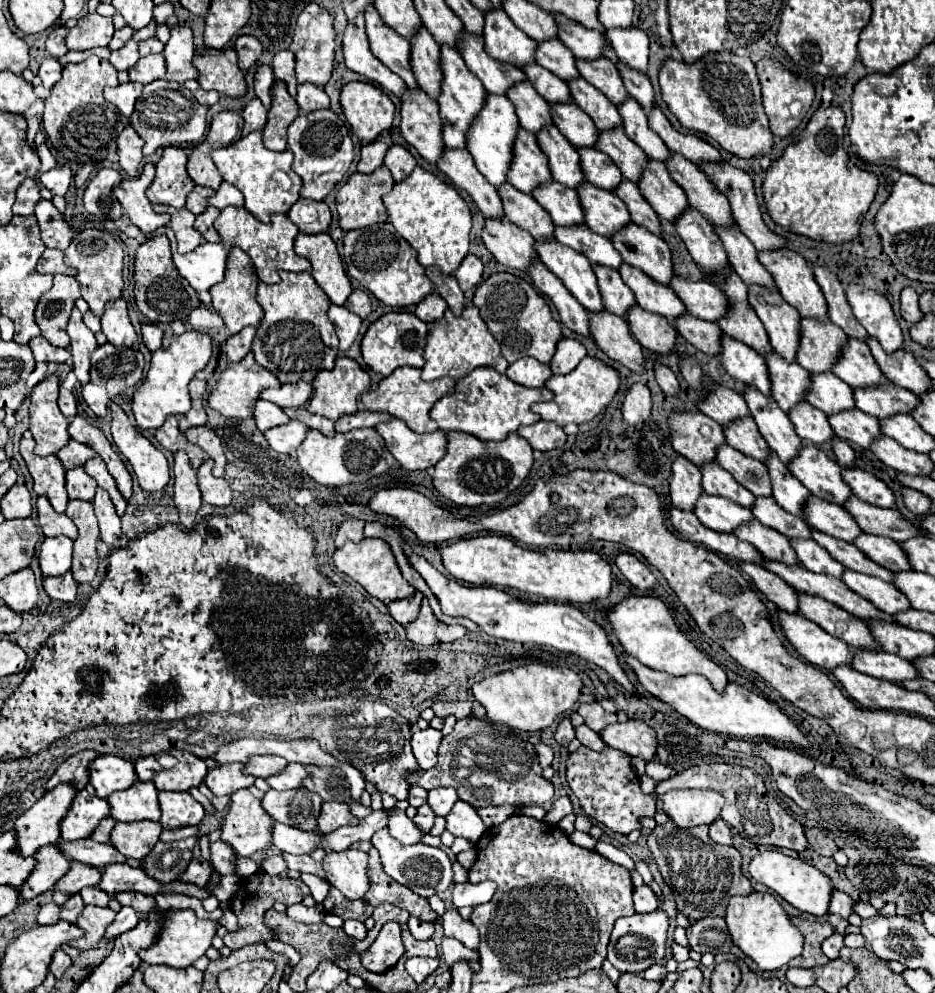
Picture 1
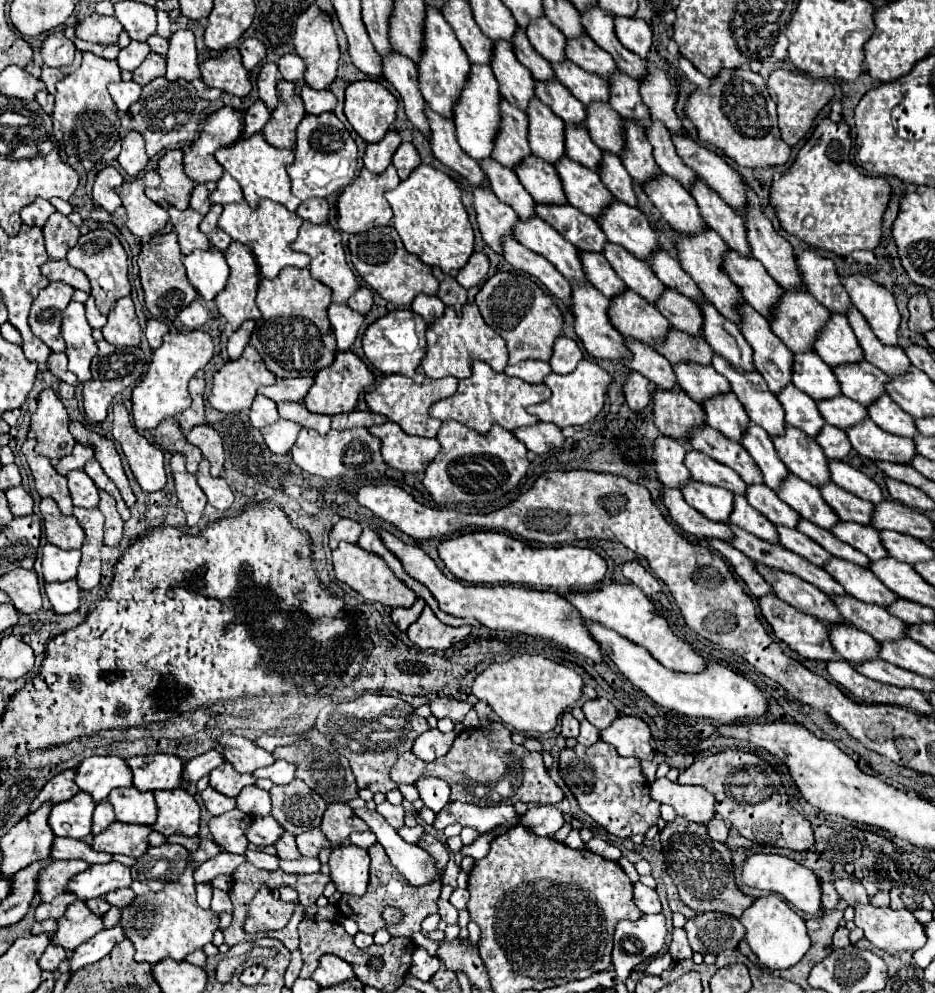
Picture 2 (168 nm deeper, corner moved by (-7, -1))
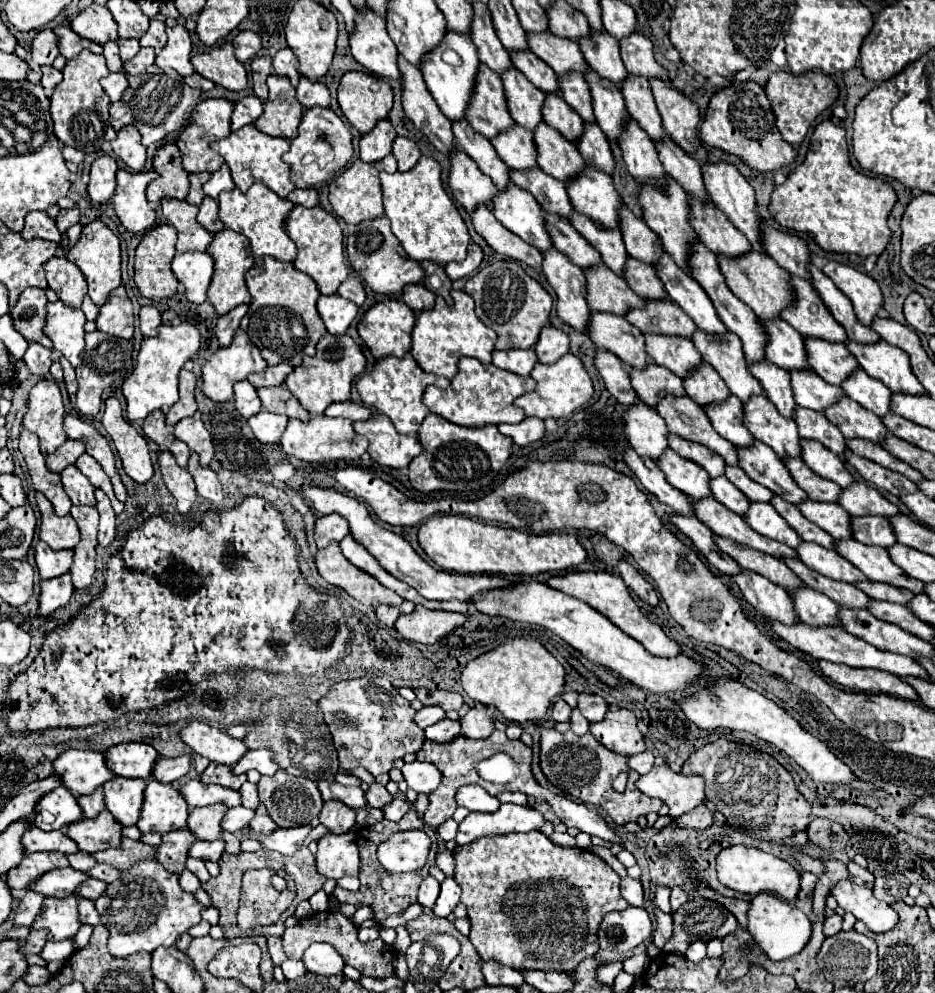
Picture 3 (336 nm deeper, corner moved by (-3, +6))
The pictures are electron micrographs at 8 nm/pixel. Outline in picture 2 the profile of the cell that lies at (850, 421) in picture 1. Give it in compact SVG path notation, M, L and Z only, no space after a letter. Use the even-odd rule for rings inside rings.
M837 396L831 400L819 402L819 412L823 414L825 422L831 426L837 426L841 430L847 430L855 426L857 422L867 418L867 408L863 408L859 402L847 400L845 396Z

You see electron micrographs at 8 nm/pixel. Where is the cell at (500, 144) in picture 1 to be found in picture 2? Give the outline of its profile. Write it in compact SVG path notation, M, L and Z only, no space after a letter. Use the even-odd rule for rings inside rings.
M471 66L471 74L467 86L461 92L459 102L455 104L455 132L459 146L477 162L489 160L495 148L495 136L499 134L499 104L503 96L499 92L499 82L491 72L491 66Z

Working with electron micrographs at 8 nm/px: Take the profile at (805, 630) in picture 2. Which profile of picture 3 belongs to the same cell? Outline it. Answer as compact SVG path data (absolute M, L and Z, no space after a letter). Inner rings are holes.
M743 569L733 577L733 581L739 585L741 593L757 613L769 619L777 619L783 625L793 625L795 619L799 619L793 611L791 595L783 587L771 583L767 577Z

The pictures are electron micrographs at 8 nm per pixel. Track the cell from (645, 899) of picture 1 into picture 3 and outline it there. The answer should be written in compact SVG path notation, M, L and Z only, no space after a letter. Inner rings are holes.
M623 877L621 879L621 895L623 899L633 905L633 907L643 907L643 887L639 879L631 879L631 877Z

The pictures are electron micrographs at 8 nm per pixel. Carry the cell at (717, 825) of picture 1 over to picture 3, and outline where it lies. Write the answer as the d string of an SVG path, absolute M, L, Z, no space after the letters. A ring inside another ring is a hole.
M699 805L699 809L691 809L691 813L683 813L681 817L675 817L675 825L687 829L707 829L711 823L713 823L711 811L705 805Z

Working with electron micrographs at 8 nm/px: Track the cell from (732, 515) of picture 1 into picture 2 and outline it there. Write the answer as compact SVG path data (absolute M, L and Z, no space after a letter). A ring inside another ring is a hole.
M689 480L689 484L683 486L683 498L713 522L725 524L733 512L733 492L719 486Z

